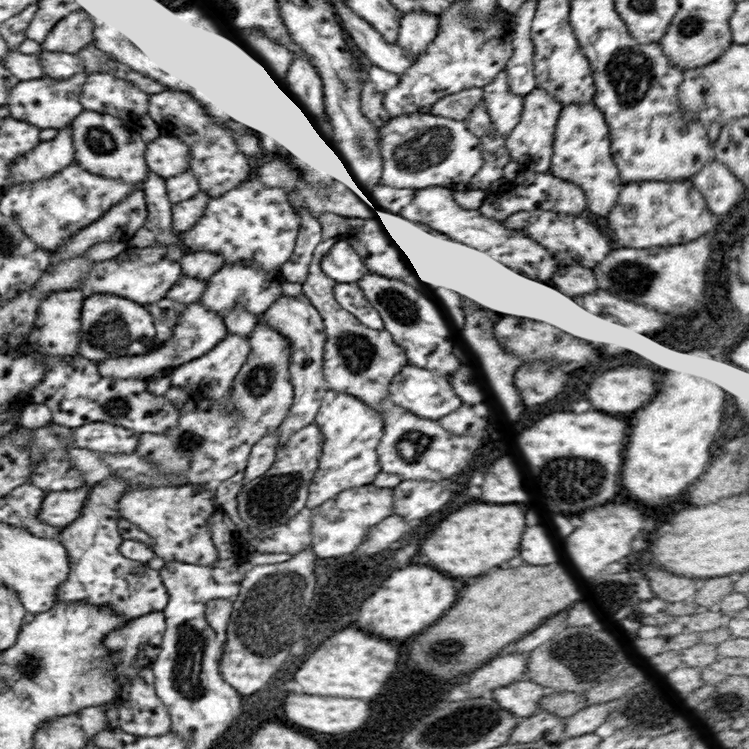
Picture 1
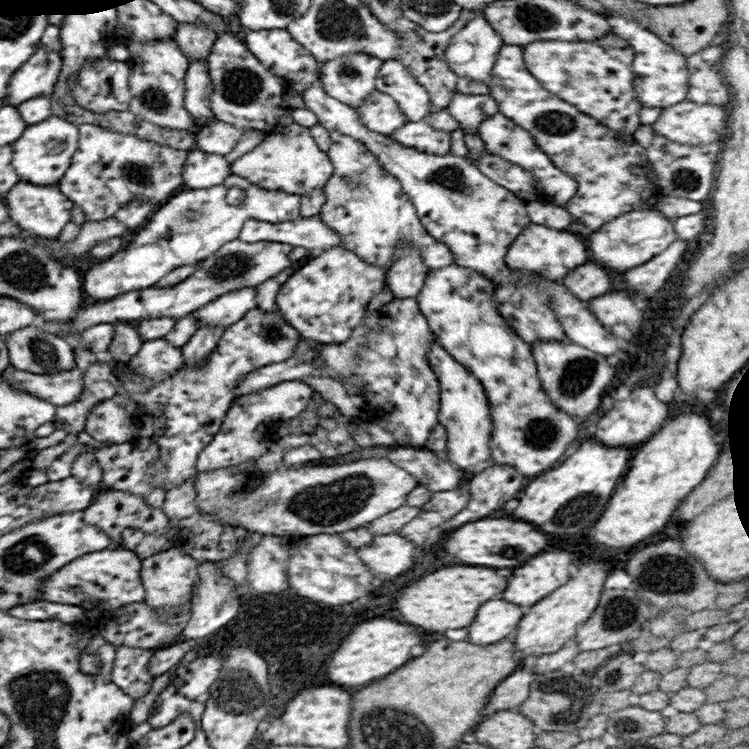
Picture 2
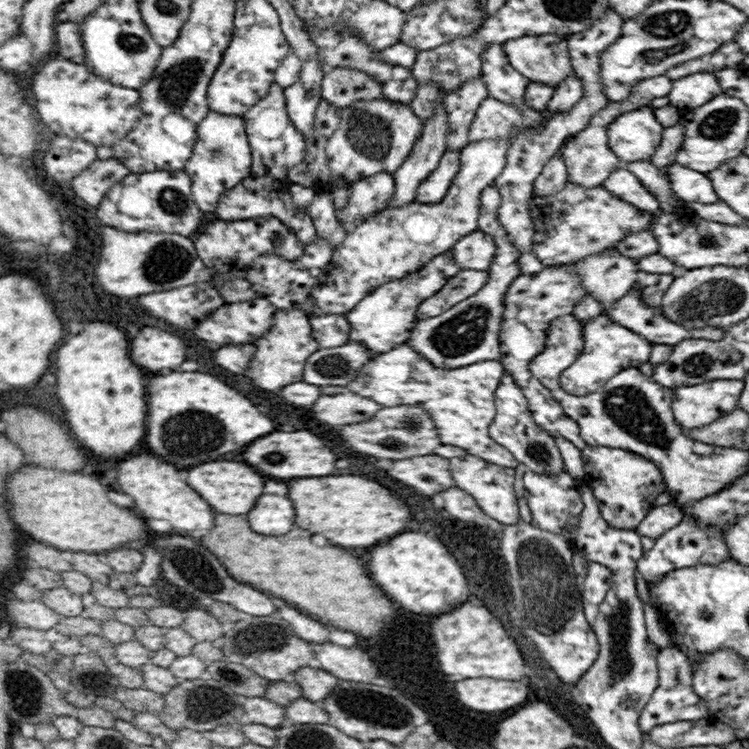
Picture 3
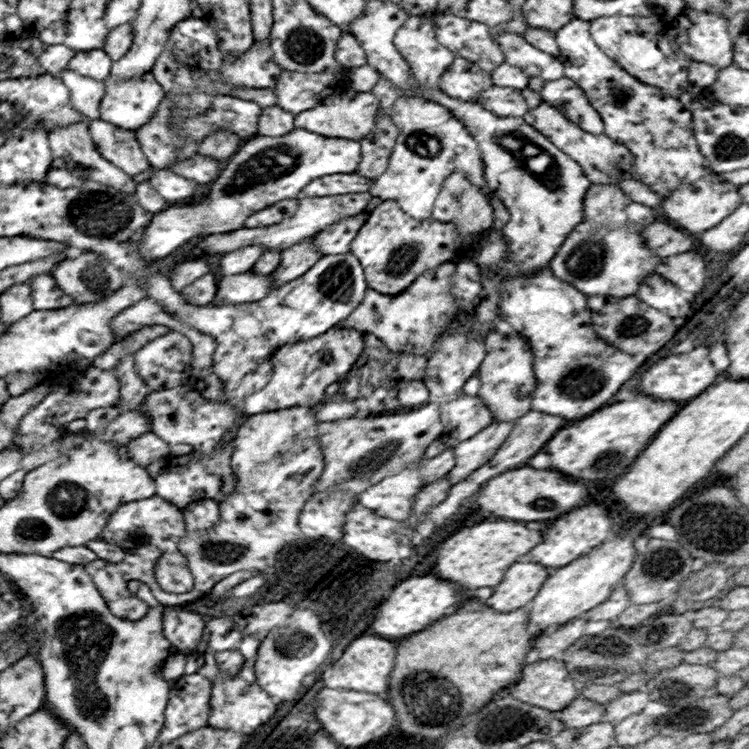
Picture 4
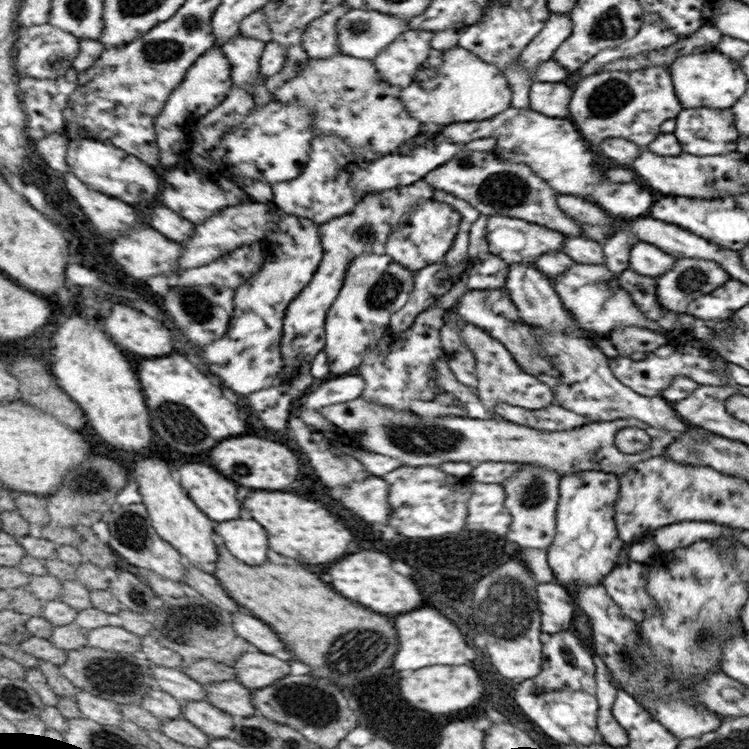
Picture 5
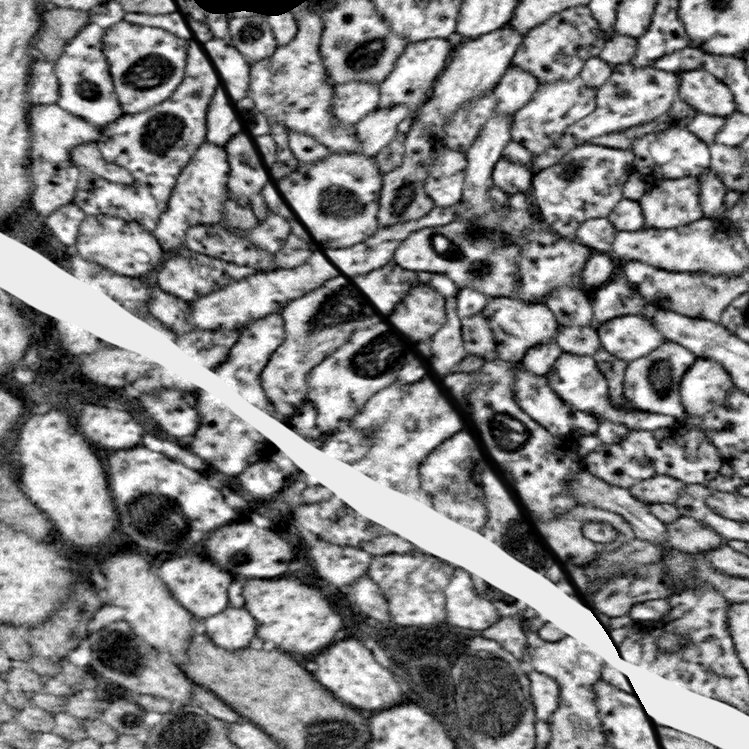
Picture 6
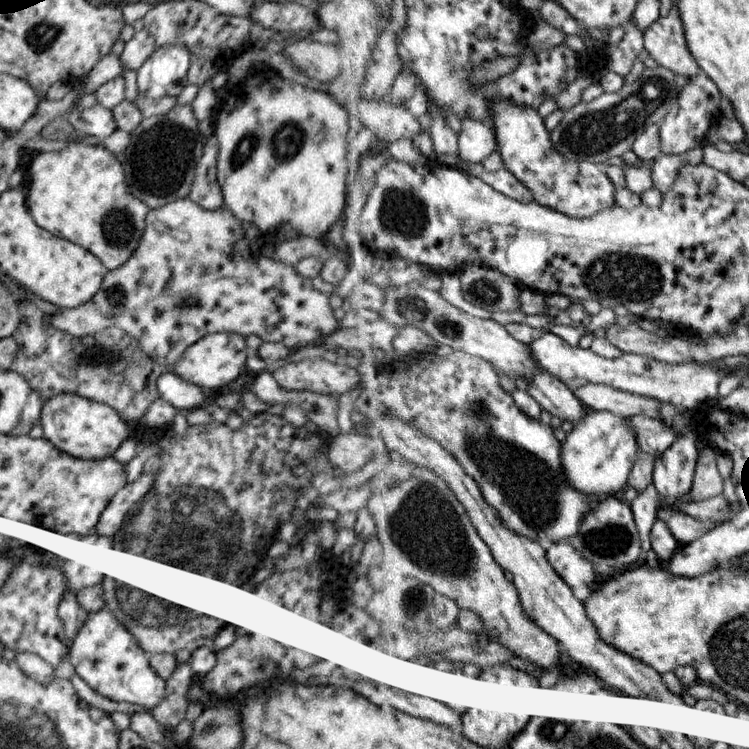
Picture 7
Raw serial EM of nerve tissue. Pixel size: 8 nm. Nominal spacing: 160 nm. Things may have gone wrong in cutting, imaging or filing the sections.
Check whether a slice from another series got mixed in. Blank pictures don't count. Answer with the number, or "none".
7

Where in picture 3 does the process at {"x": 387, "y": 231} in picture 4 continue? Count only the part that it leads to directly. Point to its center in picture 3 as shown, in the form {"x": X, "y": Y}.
{"x": 474, "y": 253}

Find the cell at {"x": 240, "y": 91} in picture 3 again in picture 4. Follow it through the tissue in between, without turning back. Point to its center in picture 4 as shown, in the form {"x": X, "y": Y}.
{"x": 550, "y": 5}

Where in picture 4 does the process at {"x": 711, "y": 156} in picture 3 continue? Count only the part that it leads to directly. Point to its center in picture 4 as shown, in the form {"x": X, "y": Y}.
{"x": 121, "y": 146}

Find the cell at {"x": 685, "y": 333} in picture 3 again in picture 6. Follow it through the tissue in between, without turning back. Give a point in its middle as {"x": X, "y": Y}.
{"x": 575, "y": 380}

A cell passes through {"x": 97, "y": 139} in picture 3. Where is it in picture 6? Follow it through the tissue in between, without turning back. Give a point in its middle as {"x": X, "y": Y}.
{"x": 53, "y": 131}

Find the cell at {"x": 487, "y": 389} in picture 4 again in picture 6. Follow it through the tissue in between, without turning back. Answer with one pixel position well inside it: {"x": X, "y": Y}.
{"x": 319, "y": 323}

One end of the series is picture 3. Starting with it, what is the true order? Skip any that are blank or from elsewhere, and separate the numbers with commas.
3, 1, 6, 5, 2, 4

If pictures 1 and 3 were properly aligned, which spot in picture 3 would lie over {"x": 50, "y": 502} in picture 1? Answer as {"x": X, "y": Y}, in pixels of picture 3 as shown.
{"x": 748, "y": 461}

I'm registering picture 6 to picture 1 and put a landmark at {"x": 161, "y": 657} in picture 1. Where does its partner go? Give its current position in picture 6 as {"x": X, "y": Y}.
{"x": 614, "y": 739}

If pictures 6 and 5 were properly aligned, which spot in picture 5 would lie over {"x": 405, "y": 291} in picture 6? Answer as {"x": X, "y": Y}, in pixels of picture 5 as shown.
{"x": 432, "y": 211}

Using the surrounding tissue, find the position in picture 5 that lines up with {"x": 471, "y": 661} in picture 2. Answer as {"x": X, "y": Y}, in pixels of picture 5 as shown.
{"x": 274, "y": 592}

